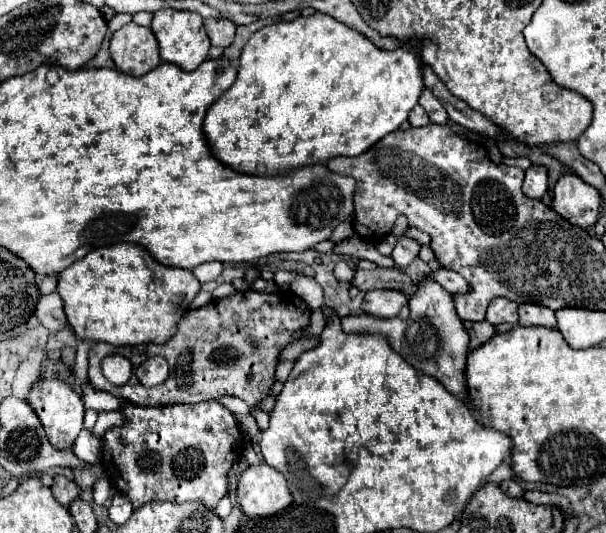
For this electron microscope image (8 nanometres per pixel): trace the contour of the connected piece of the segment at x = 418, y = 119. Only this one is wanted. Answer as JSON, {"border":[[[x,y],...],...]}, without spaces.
{"border":[[[418,106],[418,108],[414,108],[414,112],[410,114],[410,120],[408,120],[414,128],[420,128],[420,126],[426,126],[426,124],[430,124],[430,118],[428,118],[428,114],[426,114],[426,110],[422,108],[422,106]]]}

